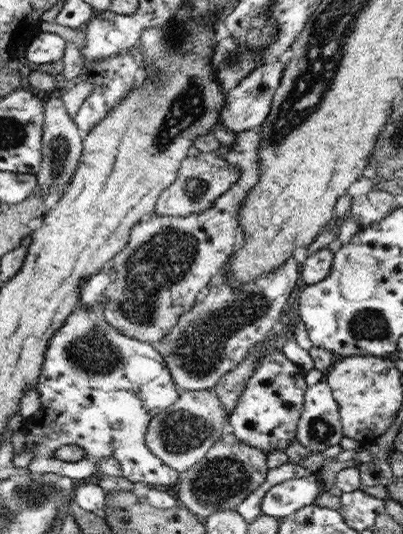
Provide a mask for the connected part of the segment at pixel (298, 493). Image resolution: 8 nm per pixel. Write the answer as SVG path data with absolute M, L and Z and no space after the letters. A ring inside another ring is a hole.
M311 472L307 477L295 478L273 486L261 502L261 512L265 516L285 518L304 506L315 502L323 486L318 472Z

